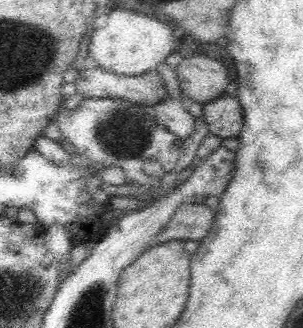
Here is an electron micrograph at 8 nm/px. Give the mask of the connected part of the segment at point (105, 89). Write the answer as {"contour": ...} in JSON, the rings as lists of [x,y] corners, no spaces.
{"contour":[[[90,63],[74,83],[85,99],[119,98],[145,106],[163,101],[170,89],[156,68],[139,76],[121,76]]]}

